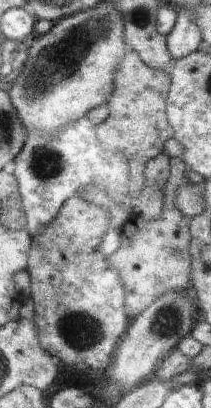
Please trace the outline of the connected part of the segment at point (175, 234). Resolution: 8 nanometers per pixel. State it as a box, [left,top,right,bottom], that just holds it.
[110,158,190,315]

